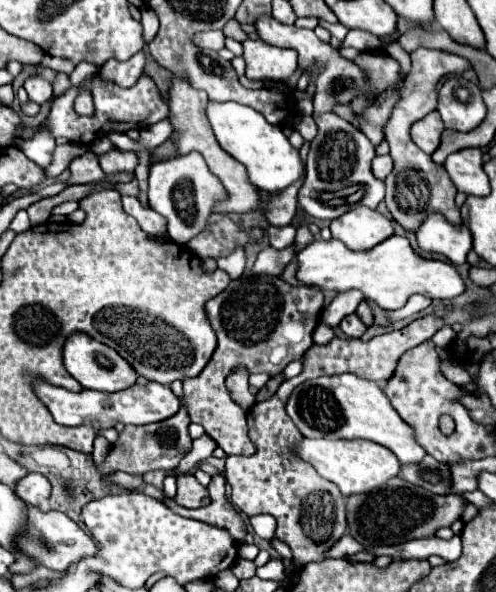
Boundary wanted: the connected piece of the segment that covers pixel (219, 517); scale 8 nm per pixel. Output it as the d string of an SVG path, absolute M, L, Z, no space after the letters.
M221 473L213 475L207 489L209 489L209 495L211 495L211 503L207 507L187 509L177 505L173 499L163 499L163 503L167 507L171 507L177 515L215 525L219 529L227 529L229 535L237 543L243 543L245 535L247 535L247 529L245 529L245 523L243 523L241 515L237 513L237 509L229 503L229 499L225 495L225 477Z

